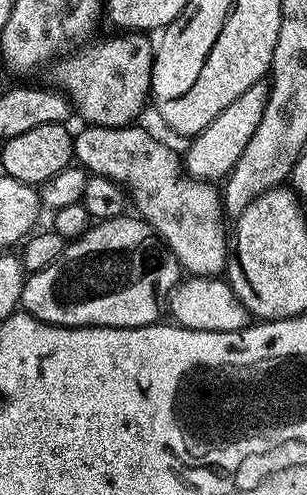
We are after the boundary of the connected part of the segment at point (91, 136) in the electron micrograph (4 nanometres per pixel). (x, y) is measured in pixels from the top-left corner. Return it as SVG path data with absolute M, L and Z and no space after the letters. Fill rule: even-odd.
M83 126L83 131L73 136L77 166L90 175L108 177L113 183L119 183L128 192L133 210L169 247L183 272L221 276L228 258L228 227L222 224L224 208L219 188L205 179L187 177L179 152L177 155L138 126Z

